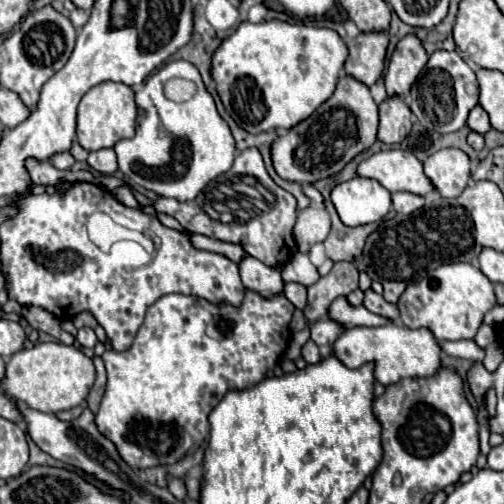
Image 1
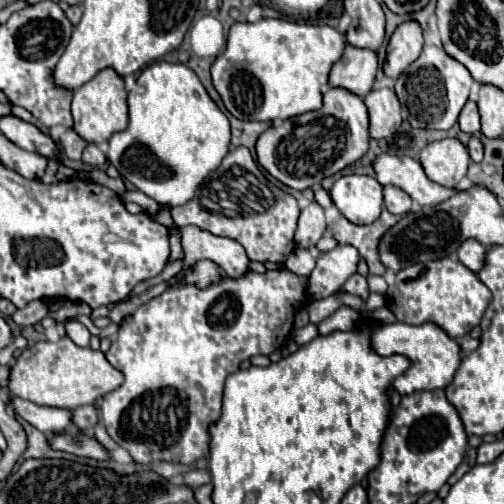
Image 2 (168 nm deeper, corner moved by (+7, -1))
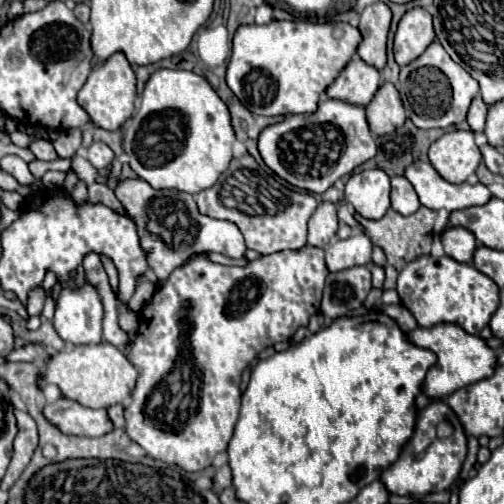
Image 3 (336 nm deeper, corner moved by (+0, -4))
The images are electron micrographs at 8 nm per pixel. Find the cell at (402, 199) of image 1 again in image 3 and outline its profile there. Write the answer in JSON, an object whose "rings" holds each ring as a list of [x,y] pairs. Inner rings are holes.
{"rings":[[[405,176],[391,178],[391,208],[403,216],[411,216],[419,210],[419,198]]]}

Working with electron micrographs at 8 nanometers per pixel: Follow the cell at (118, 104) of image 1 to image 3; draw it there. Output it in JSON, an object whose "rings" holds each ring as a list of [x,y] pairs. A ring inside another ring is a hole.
{"rings":[[[123,54],[111,56],[103,66],[93,68],[87,82],[79,90],[79,106],[91,116],[93,126],[117,132],[133,114],[135,108],[135,74]]]}

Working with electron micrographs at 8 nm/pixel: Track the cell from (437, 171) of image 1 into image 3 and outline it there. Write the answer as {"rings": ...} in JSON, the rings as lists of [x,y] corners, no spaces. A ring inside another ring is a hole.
{"rings":[[[453,130],[441,136],[429,148],[429,162],[439,176],[451,184],[461,184],[481,164],[481,152],[475,146],[473,132]]]}

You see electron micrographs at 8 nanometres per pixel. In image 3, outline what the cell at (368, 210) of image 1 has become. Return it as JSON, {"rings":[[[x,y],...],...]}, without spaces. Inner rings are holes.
{"rings":[[[379,170],[353,174],[345,184],[345,200],[367,220],[381,220],[389,210],[389,176]]]}

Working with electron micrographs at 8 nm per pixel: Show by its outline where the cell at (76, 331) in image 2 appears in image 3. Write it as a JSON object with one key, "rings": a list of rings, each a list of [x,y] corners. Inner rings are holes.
{"rings":[[[85,284],[85,288],[79,290],[79,292],[71,292],[67,288],[63,288],[59,292],[53,326],[65,342],[71,342],[71,344],[99,344],[101,322],[103,322],[103,306],[101,306],[101,300],[99,300],[97,290],[93,286]]]}

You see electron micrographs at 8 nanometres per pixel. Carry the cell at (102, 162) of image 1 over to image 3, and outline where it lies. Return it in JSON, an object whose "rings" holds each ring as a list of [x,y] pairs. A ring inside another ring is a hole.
{"rings":[[[95,142],[95,144],[91,144],[89,150],[87,150],[87,160],[89,160],[97,170],[101,170],[101,168],[107,168],[107,166],[111,164],[113,152],[111,152],[111,148],[107,148],[107,144]]]}

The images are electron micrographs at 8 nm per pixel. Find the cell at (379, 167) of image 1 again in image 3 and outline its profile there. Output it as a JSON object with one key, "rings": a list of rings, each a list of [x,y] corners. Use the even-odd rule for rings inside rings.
{"rings":[[[415,162],[407,166],[403,176],[415,188],[419,202],[429,210],[445,208],[447,212],[451,212],[469,206],[481,206],[491,198],[491,192],[483,184],[471,186],[467,182],[463,184],[445,182],[429,162]]]}

